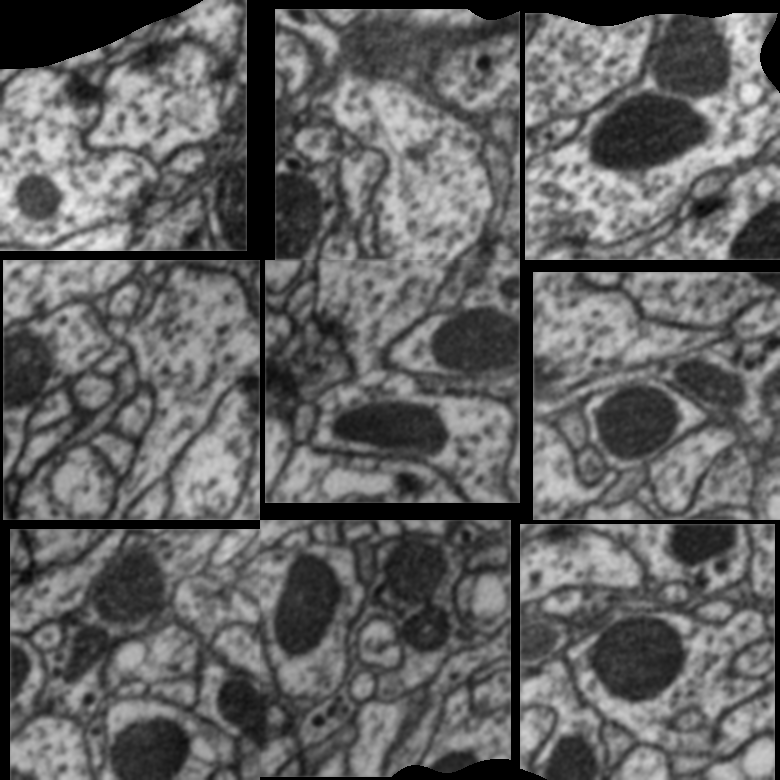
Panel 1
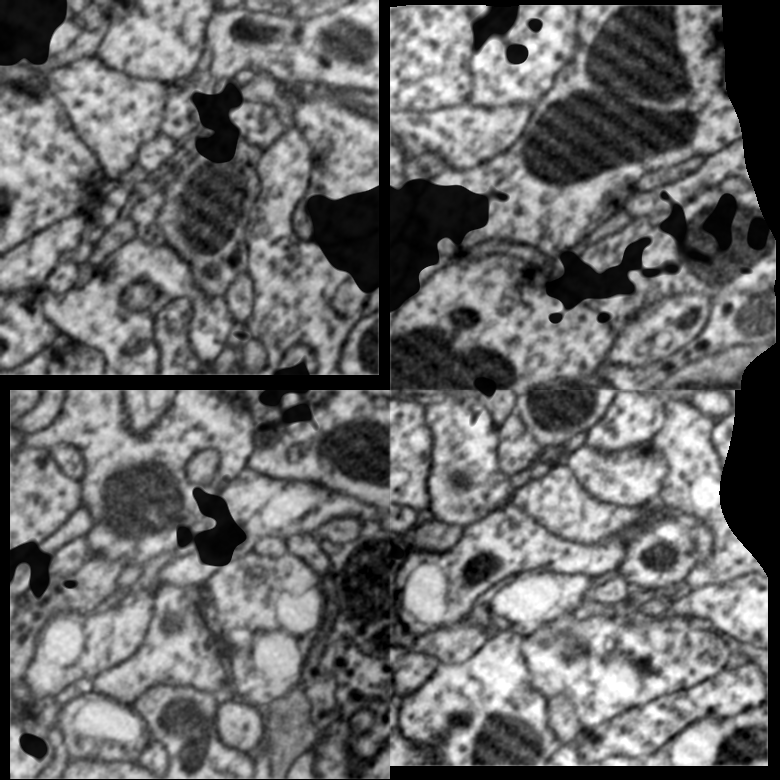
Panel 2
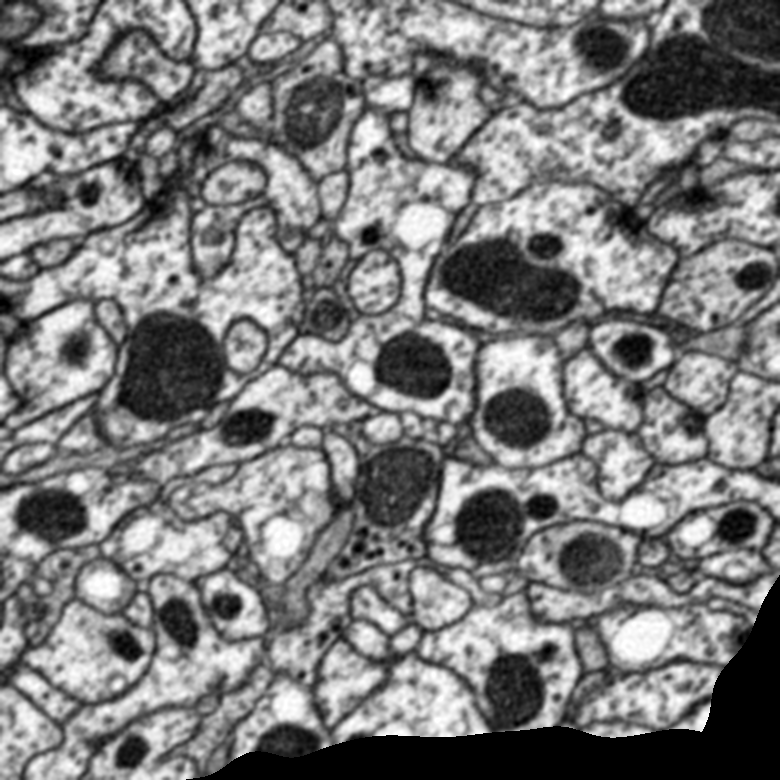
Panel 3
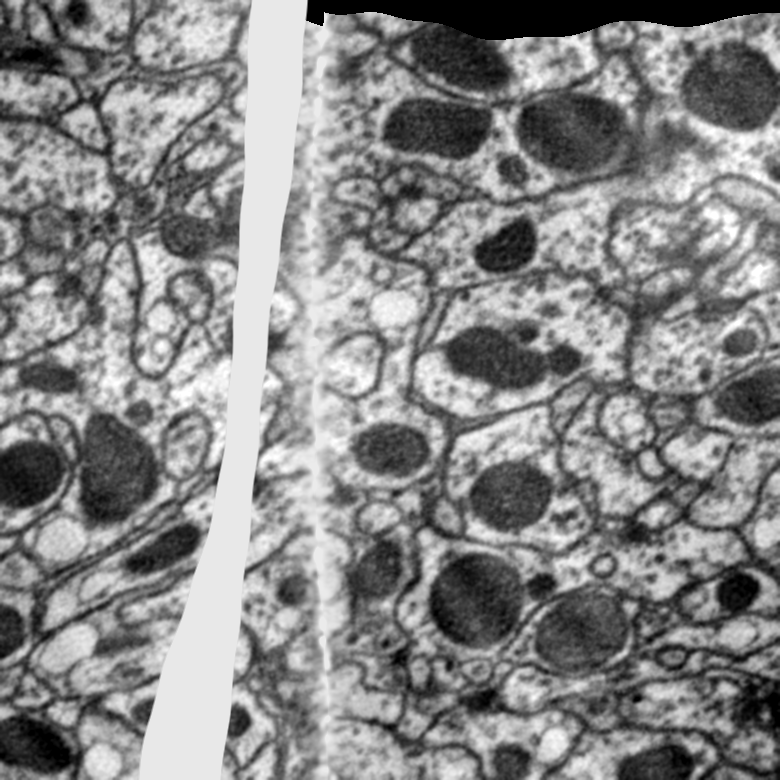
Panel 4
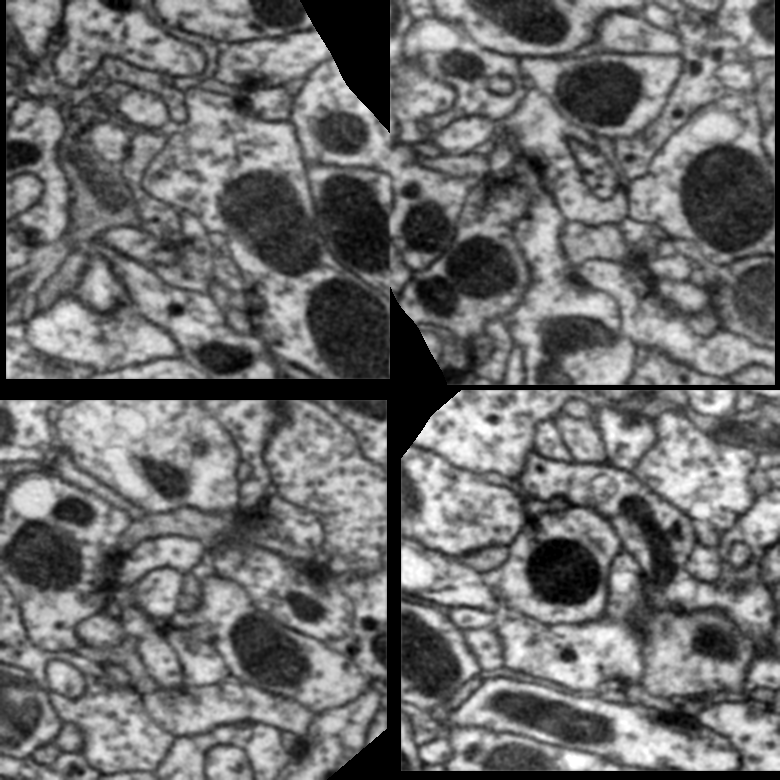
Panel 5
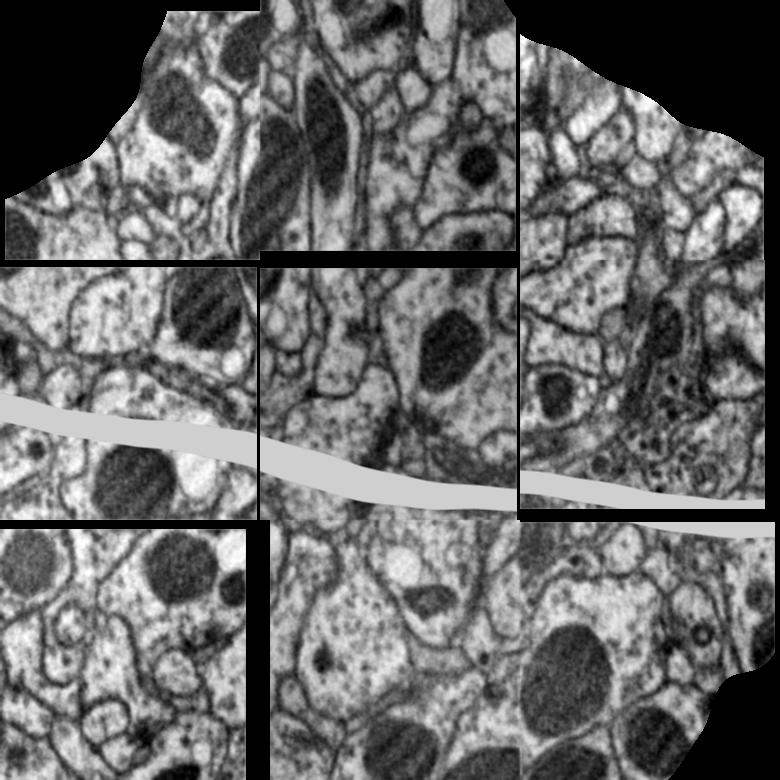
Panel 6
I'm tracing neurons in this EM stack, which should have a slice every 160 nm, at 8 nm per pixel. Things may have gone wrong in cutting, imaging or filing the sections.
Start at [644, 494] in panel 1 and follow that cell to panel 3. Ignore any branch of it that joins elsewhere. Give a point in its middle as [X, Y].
[673, 433]

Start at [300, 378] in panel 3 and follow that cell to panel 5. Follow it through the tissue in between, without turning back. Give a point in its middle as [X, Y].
[628, 735]

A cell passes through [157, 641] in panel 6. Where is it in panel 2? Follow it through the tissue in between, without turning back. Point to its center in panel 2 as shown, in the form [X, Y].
[466, 484]

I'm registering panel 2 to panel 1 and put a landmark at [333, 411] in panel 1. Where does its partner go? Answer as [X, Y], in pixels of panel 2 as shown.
[281, 432]

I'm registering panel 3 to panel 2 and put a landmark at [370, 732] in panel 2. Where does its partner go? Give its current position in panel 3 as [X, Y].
[368, 636]

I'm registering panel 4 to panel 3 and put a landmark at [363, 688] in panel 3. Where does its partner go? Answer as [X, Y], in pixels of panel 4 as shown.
[360, 776]

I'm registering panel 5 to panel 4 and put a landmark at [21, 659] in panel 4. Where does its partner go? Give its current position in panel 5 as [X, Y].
[443, 717]

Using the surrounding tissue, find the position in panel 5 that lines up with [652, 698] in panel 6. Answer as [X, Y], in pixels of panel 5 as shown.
[297, 128]

